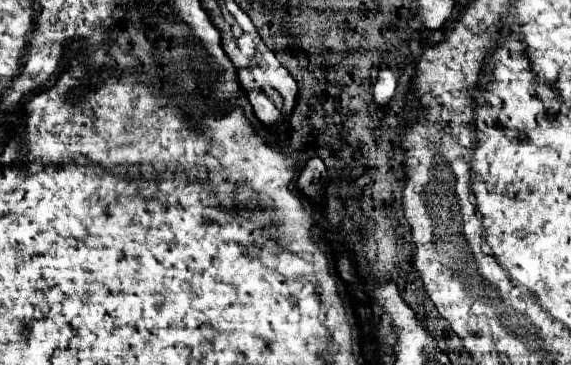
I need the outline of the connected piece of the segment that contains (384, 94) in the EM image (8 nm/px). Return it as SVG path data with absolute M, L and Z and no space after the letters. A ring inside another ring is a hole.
M382 69L378 75L378 81L374 85L374 101L378 105L386 105L392 99L396 85L398 85L398 77L390 69Z

